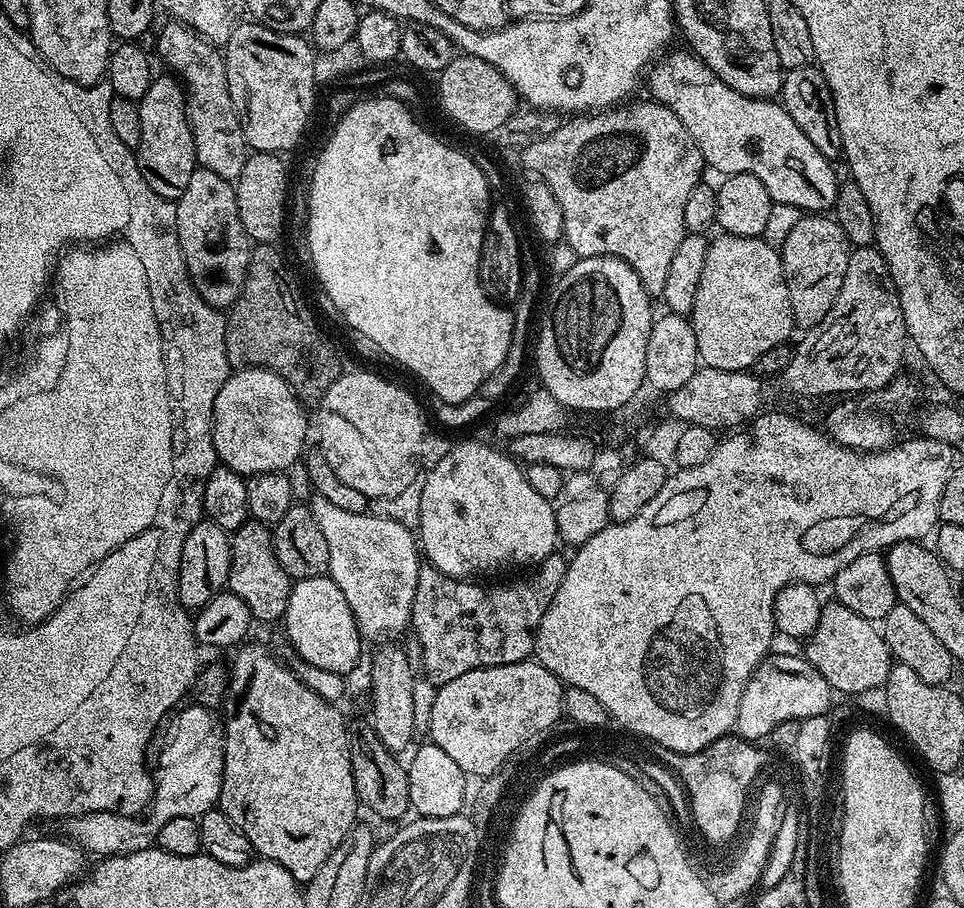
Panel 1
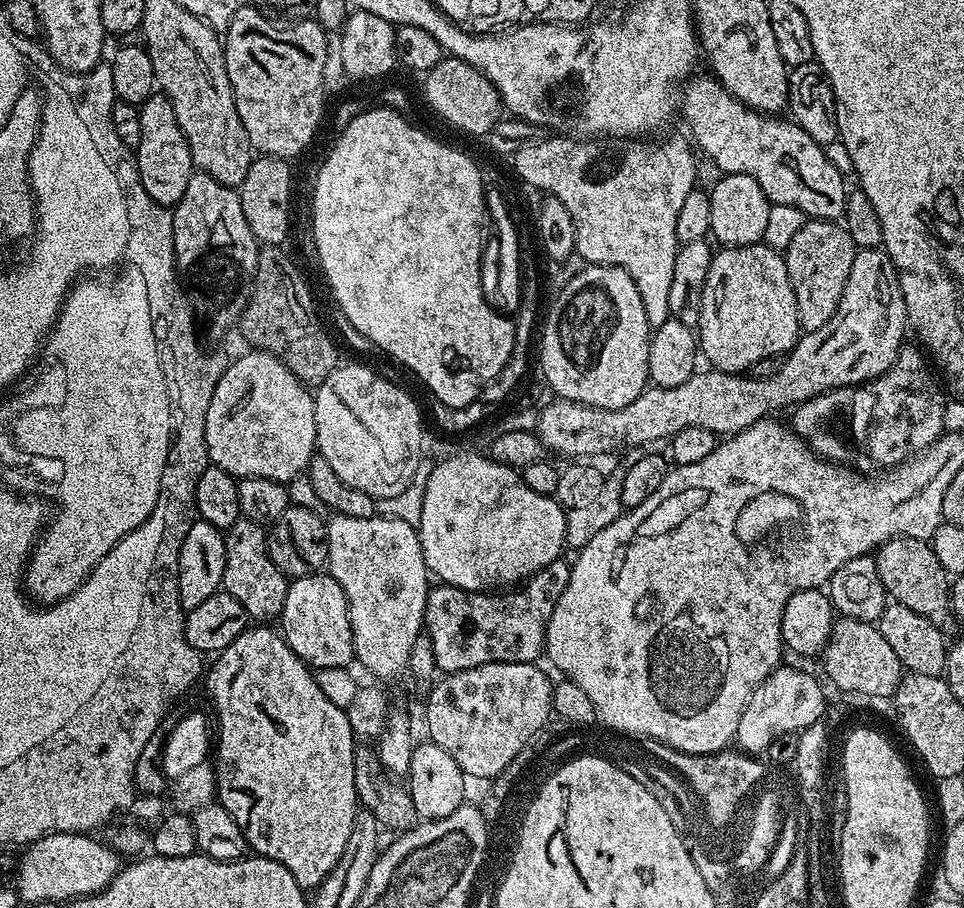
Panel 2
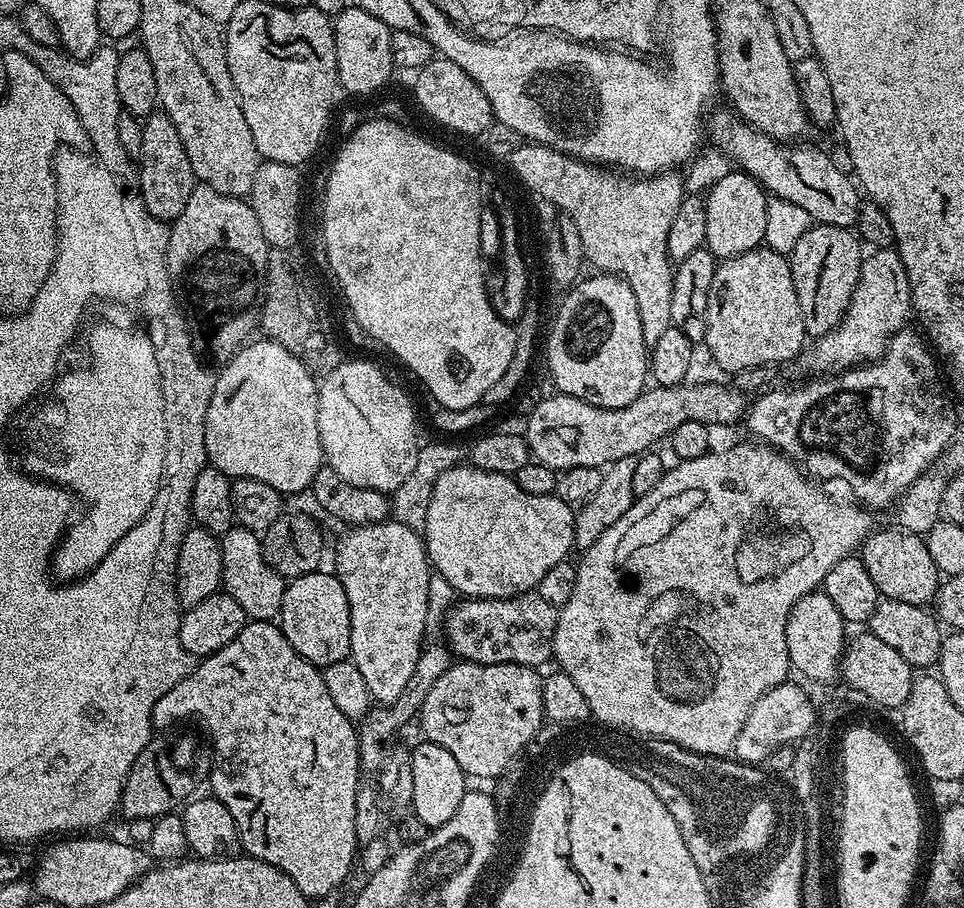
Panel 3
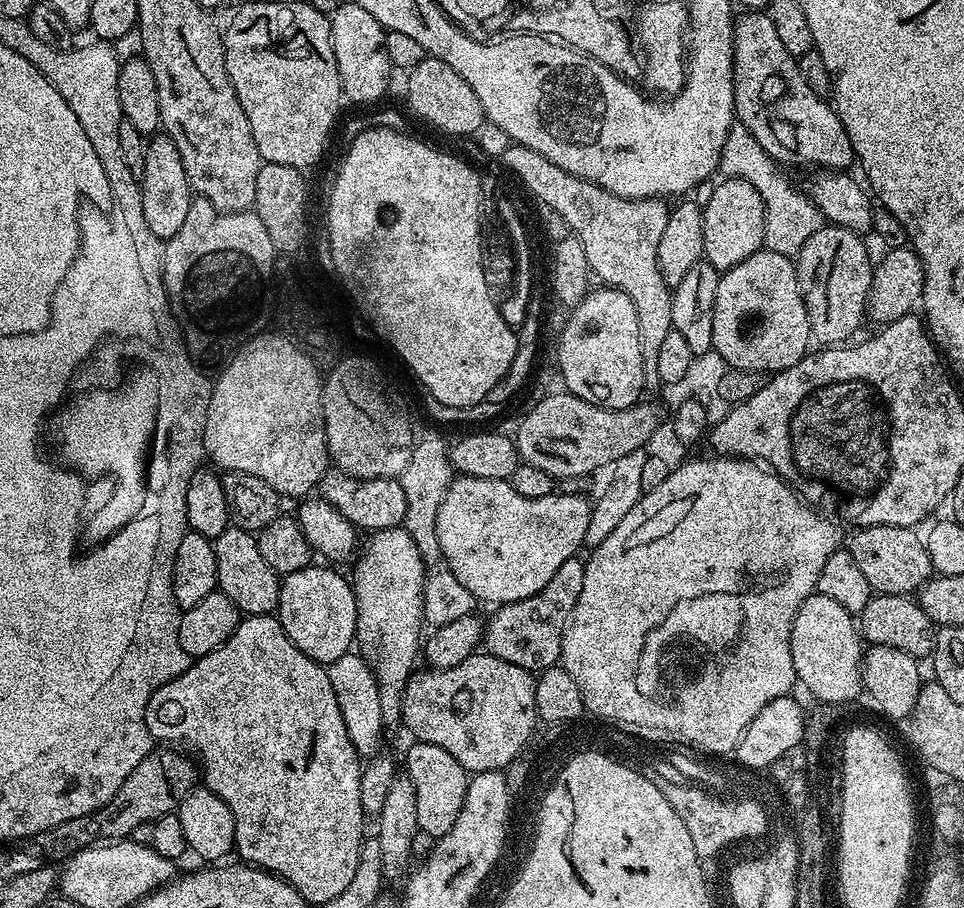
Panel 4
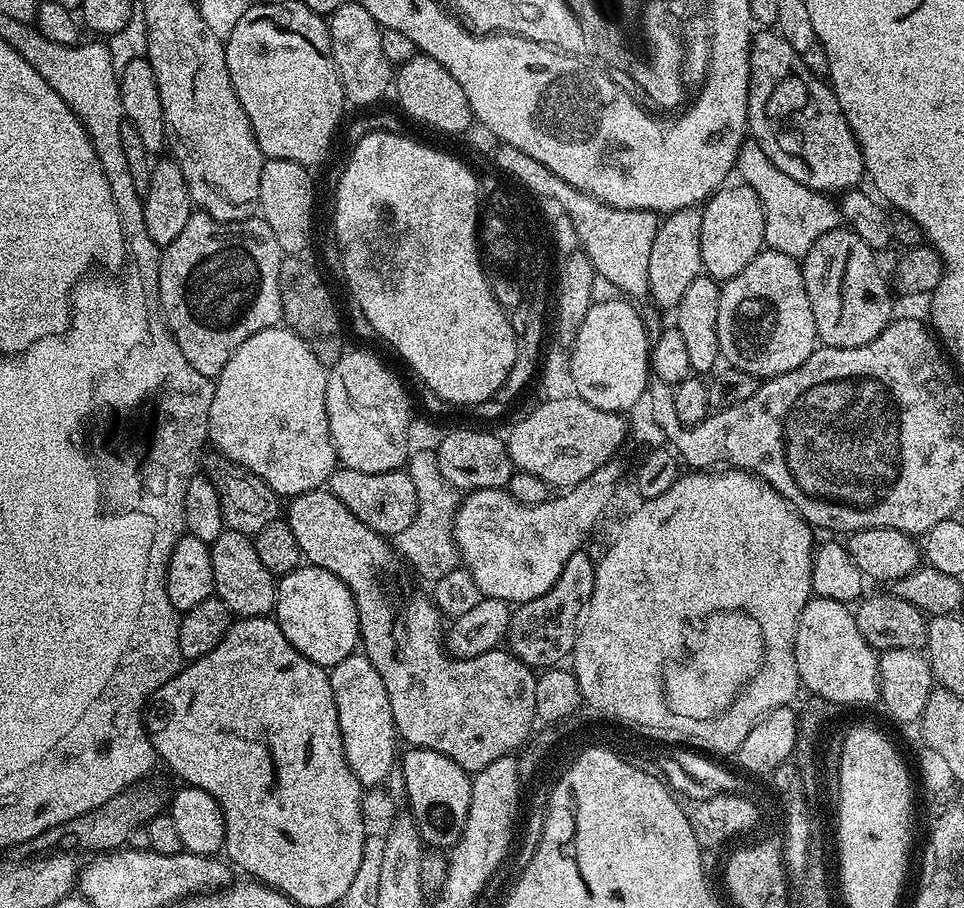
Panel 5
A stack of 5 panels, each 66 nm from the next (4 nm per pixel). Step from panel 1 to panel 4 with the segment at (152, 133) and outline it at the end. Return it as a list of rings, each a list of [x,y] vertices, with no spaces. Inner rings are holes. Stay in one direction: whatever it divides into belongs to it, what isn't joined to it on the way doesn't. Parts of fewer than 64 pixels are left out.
[[[156,134],[144,145],[144,165],[140,181],[140,197],[142,198],[142,214],[146,218],[146,226],[161,240],[167,242],[178,234],[187,212],[190,210],[194,193],[186,178],[186,166],[182,166],[182,154],[178,154],[178,146],[166,134]]]

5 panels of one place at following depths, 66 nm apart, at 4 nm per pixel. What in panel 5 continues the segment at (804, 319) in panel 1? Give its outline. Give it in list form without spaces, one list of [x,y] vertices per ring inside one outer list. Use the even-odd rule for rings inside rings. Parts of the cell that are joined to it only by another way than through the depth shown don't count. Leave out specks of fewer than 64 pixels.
[[[841,226],[822,234],[804,255],[802,271],[806,298],[814,310],[814,326],[825,348],[857,348],[874,342],[894,319],[892,296],[880,273],[877,253],[858,233]]]

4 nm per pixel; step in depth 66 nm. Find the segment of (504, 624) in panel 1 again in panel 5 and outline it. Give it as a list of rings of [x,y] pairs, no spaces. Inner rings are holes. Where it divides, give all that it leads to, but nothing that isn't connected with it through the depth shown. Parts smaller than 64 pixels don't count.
[[[581,550],[570,554],[566,566],[562,566],[562,574],[558,582],[554,582],[554,586],[546,590],[546,594],[519,605],[508,622],[507,651],[533,670],[559,665],[563,661],[560,659],[563,656],[565,659],[572,651],[578,625],[594,588],[596,560],[588,557],[586,553],[587,551]]]

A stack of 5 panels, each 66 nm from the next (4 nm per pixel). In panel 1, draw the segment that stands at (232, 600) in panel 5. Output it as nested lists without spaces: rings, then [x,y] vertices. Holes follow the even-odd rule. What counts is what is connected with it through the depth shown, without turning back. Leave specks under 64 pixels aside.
[[[250,518],[237,532],[231,533],[230,539],[232,557],[226,585],[227,591],[238,594],[238,598],[242,598],[242,602],[246,602],[246,606],[250,606],[253,621],[283,621],[286,602],[290,602],[294,581],[286,574],[286,570],[282,570],[282,566],[274,554],[269,525],[260,524],[257,520]]]

